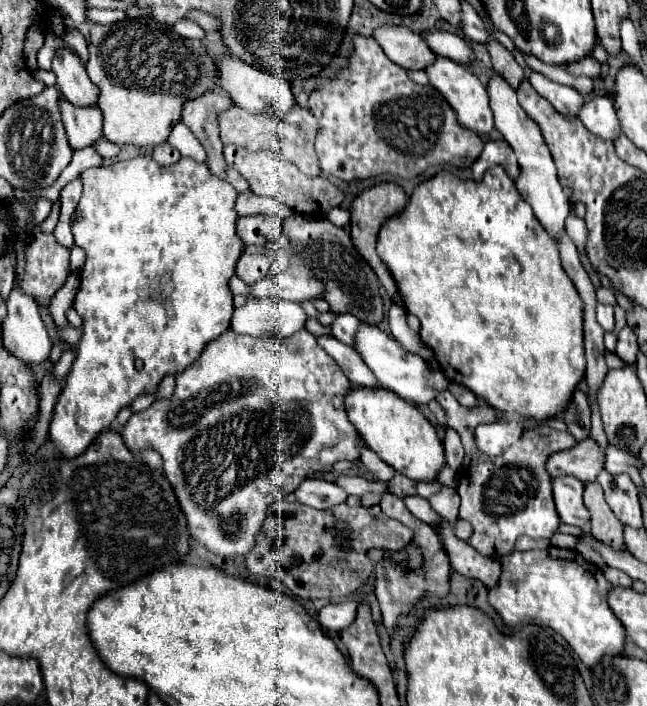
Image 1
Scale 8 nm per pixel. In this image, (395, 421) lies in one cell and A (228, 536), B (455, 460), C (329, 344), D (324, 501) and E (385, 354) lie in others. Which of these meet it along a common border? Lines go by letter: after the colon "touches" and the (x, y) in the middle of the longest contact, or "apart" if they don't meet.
A: touches (349, 418)
B: touches (444, 451)
C: touches (366, 387)
D: apart
E: touches (399, 396)

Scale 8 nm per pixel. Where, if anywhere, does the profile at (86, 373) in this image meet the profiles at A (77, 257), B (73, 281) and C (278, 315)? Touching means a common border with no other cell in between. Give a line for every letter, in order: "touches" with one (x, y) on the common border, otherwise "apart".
A: touches (85, 255)
B: touches (77, 290)
C: touches (231, 318)

